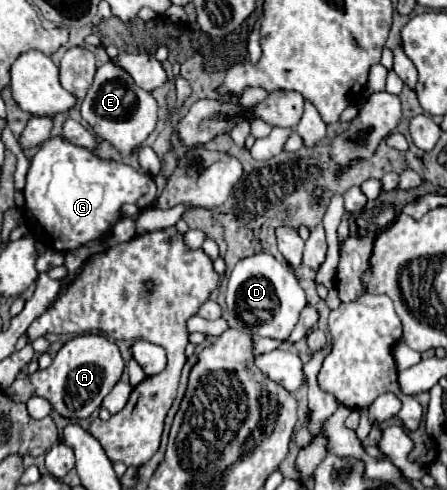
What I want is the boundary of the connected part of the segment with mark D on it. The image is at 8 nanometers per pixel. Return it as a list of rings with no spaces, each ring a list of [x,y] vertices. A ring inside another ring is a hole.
[[[256,253],[238,261],[234,271],[230,273],[226,305],[230,317],[238,325],[244,323],[246,331],[250,331],[252,335],[286,341],[298,321],[300,311],[306,307],[306,295],[294,271],[286,263],[276,261],[270,253]]]

